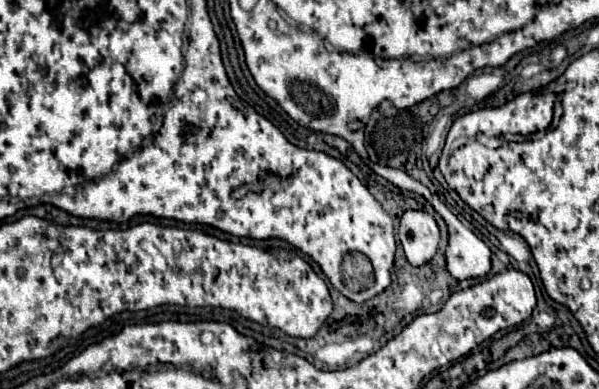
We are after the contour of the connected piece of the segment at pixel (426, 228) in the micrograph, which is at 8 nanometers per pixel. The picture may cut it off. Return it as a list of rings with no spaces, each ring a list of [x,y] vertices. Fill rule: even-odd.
[[[407,210],[401,218],[399,240],[411,266],[423,266],[431,262],[439,248],[439,226],[427,212]]]

